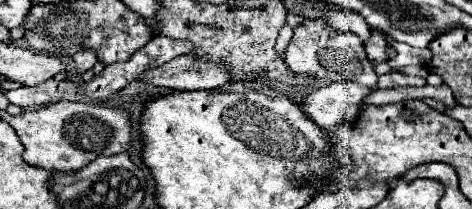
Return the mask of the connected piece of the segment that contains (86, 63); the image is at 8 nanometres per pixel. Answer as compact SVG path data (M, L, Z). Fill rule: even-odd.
M92 50L76 52L76 54L74 54L74 64L76 64L78 74L82 74L82 72L90 70L90 68L96 64L96 52L92 52Z

